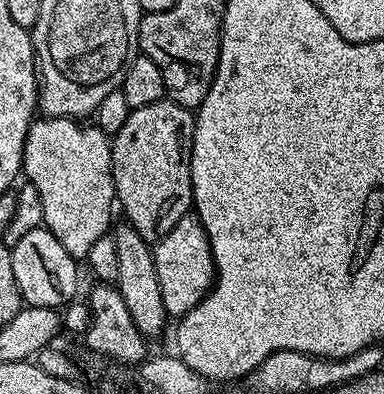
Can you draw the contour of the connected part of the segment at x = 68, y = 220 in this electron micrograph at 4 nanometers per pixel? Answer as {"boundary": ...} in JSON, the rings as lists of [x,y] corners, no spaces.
{"boundary":[[[34,117],[29,125],[27,140],[21,157],[24,177],[39,192],[43,204],[43,226],[67,248],[72,258],[88,259],[95,240],[106,237],[114,225],[117,189],[113,183],[113,147],[110,135],[104,134],[96,124],[82,124],[71,118]]]}

